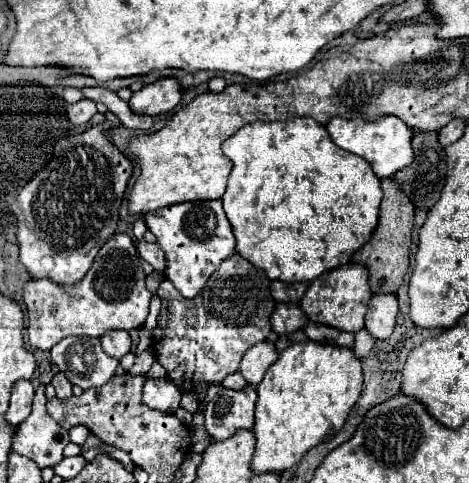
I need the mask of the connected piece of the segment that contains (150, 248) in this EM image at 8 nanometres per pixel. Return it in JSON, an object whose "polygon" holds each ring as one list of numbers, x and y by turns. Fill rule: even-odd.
{"polygon":[[142,238,142,240,136,242,136,248,138,248,138,254,140,254,146,262,150,262,150,264,154,266,154,270,164,272,164,268,166,268,166,258,164,258,162,248,160,248,156,242,150,244,150,242,146,242,146,240]]}

